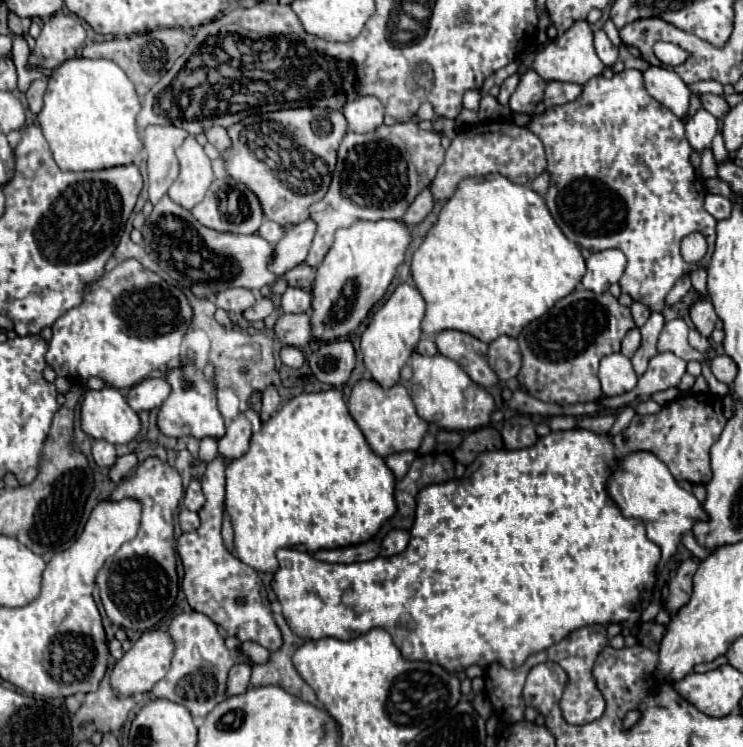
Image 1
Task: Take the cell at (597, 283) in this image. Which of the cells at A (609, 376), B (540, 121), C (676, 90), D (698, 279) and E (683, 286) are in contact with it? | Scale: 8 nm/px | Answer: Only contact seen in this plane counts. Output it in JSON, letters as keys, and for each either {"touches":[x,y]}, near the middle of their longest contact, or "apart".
{"A":"apart","B":{"touches":[623,255]},"C":"apart","D":"apart","E":"apart"}

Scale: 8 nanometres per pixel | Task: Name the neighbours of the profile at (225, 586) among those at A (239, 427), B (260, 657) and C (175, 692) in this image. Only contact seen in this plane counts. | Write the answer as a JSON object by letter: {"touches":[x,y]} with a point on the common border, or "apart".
{"A":{"touches":[224,457]},"B":{"touches":[257,643]},"C":{"touches":[204,614]}}

